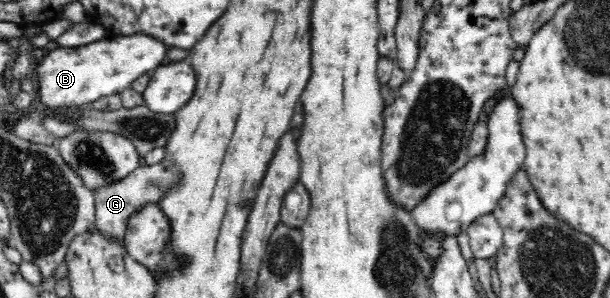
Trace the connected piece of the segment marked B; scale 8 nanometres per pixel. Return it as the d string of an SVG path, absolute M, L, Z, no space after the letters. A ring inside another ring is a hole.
M118 36L118 38L108 37L108 40L102 39L82 46L82 48L58 47L50 50L46 55L39 55L38 64L36 64L34 82L40 96L40 102L54 110L59 108L61 112L68 113L76 108L87 107L99 98L119 95L126 90L142 72L158 68L166 56L167 47L160 44L157 40L150 40L148 36Z

